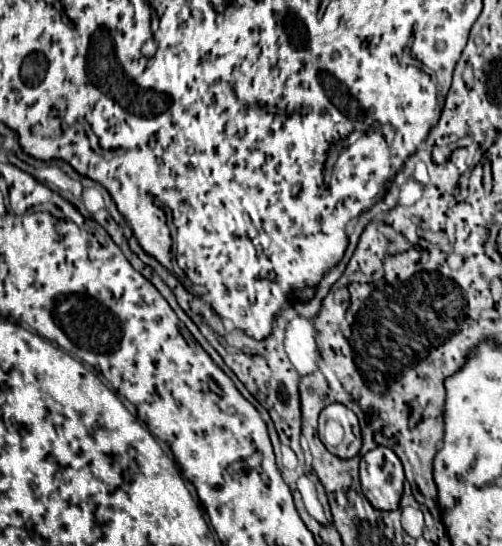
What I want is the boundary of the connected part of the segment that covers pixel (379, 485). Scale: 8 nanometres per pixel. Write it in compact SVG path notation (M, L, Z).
M377 446L361 458L361 488L373 508L397 510L403 494L403 466L387 446Z

